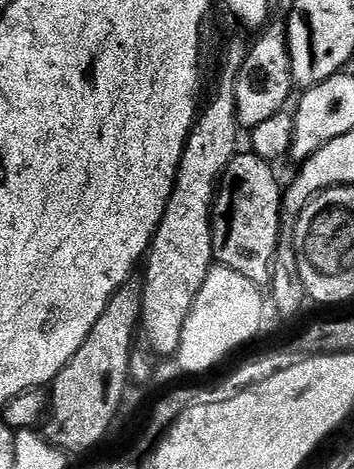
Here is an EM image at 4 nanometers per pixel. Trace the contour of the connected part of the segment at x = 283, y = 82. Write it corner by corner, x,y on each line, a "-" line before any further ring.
279,20
268,21
263,27
261,36
250,43
245,64
241,72
235,75
235,95
237,96
237,116
239,125
252,128
269,120
271,116
286,111
287,101
291,98
293,83
291,81
291,57
287,47
287,23

